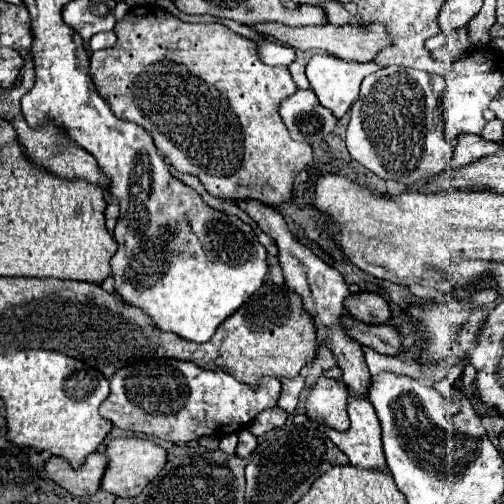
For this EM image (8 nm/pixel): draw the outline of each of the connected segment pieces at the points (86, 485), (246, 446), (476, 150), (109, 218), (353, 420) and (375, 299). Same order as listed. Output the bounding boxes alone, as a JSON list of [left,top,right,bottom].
[[46,452,106,496],[236,430,258,458],[452,134,498,168],[104,202,118,232],[328,398,386,470],[344,292,390,324]]

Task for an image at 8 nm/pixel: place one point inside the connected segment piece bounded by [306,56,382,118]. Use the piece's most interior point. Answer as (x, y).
(336, 82)

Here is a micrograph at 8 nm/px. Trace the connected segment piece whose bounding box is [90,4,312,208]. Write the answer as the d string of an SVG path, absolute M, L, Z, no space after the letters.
M146 4L146 6L134 6L128 10L128 14L116 22L116 28L114 28L118 40L112 48L106 48L106 50L98 50L98 52L92 52L90 56L90 72L92 72L92 78L96 82L96 88L98 92L108 100L112 112L124 120L130 120L130 122L136 122L138 126L142 126L144 130L148 130L154 138L154 144L158 148L158 152L178 170L178 172L186 172L186 174L192 174L196 178L200 178L200 182L204 184L204 188L212 194L212 196L218 196L222 200L248 200L248 198L254 198L254 200L260 200L272 208L276 208L278 204L282 204L284 200L290 198L290 192L292 192L292 182L296 178L296 174L312 160L312 148L310 144L304 144L304 142L294 142L278 114L278 104L292 96L298 88L294 86L292 78L290 78L290 72L286 66L266 66L258 54L256 54L256 44L252 40L246 40L242 36L238 36L236 32L228 30L224 24L218 24L218 22L208 22L208 24L186 24L182 20L178 20L176 16L172 16L170 12L164 12L162 8L158 6L152 6L152 4Z

